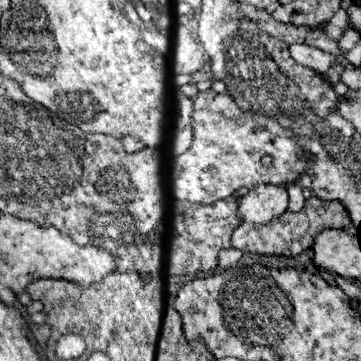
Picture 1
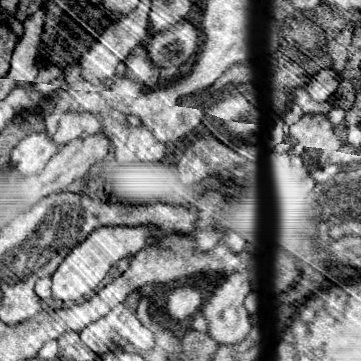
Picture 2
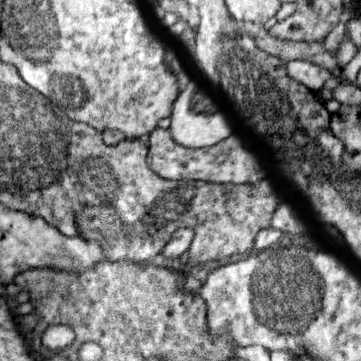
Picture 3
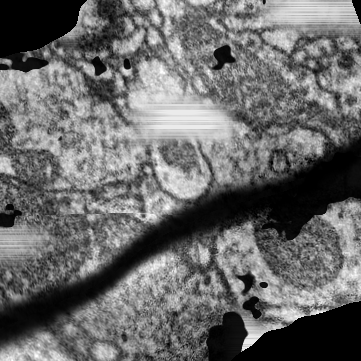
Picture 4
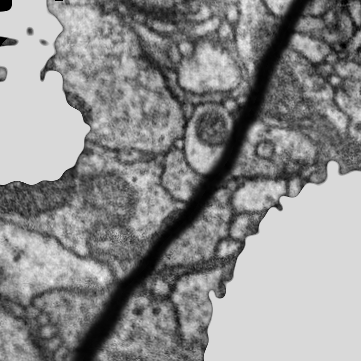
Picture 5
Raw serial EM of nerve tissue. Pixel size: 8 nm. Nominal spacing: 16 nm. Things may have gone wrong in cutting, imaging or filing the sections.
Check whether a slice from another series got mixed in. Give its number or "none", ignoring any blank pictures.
2

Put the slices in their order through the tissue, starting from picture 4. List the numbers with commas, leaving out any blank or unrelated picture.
4, 5, 3, 1

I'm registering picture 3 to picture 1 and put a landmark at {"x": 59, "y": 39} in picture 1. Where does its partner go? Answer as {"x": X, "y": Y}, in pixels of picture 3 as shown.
{"x": 59, "y": 23}

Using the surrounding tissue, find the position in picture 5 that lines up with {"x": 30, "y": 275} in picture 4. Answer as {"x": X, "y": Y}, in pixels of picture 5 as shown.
{"x": 2, "y": 195}

